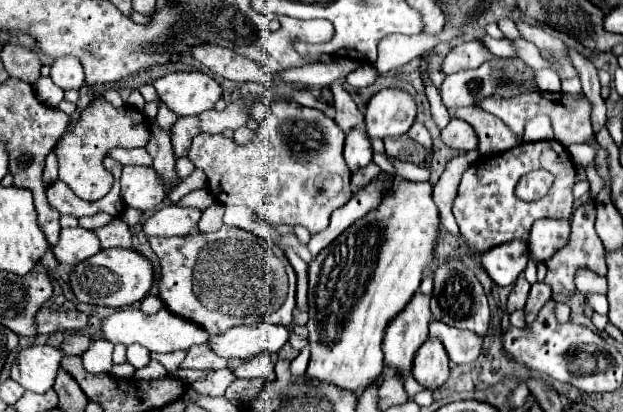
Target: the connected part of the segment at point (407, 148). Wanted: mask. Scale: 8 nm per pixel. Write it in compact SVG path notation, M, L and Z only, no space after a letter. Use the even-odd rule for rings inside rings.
M408 135L388 137L388 139L384 139L384 147L390 157L396 157L396 159L408 161L408 163L416 163L416 165L422 165L428 155L426 149L420 143L412 141Z

